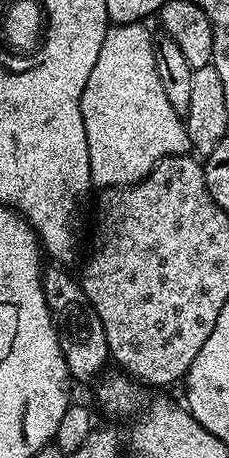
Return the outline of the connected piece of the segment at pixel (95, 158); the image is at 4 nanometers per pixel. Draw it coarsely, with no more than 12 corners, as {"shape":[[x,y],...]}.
{"shape":[[141,22],[110,25],[81,111],[92,185],[191,147]]}

